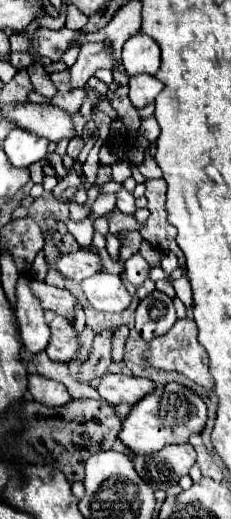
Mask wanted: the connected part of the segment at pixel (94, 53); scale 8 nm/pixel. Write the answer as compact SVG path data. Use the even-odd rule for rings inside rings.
M95 42L95 44L83 44L77 62L71 66L71 86L81 88L87 84L87 80L99 70L115 66L115 54L111 42Z

